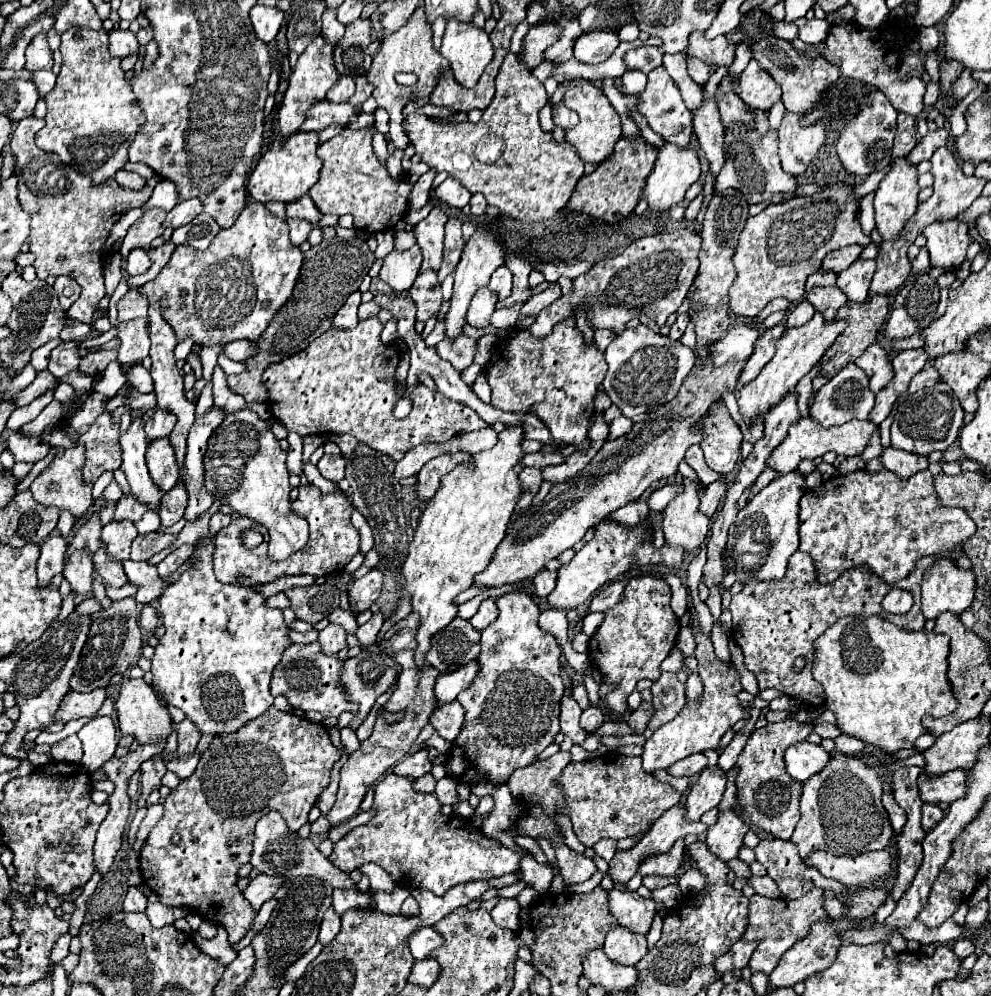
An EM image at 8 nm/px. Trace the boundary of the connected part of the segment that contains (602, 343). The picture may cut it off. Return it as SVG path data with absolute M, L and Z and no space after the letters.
M597 328L597 330L593 330L593 332L595 332L595 344L597 344L597 348L599 348L599 350L605 350L605 348L607 348L607 344L615 338L615 332L613 332L613 330Z

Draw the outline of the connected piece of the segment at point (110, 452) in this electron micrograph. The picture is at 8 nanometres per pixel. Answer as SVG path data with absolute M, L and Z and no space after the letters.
M109 414L99 416L79 440L87 448L83 466L83 480L87 484L93 484L103 472L115 472L121 466L119 424Z

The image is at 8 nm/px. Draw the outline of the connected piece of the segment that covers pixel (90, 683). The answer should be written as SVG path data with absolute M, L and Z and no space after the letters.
M131 596L125 600L113 602L109 608L101 610L93 618L89 640L85 642L85 648L81 650L79 666L69 680L69 690L91 692L97 688L107 688L111 684L113 674L125 672L129 666L137 662L139 650L141 650L141 628L137 624L137 602Z

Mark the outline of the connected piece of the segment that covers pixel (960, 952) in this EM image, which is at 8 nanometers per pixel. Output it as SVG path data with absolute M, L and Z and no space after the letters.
M961 938L953 944L953 952L959 956L959 958L967 958L969 954L975 952L975 944L971 938Z

